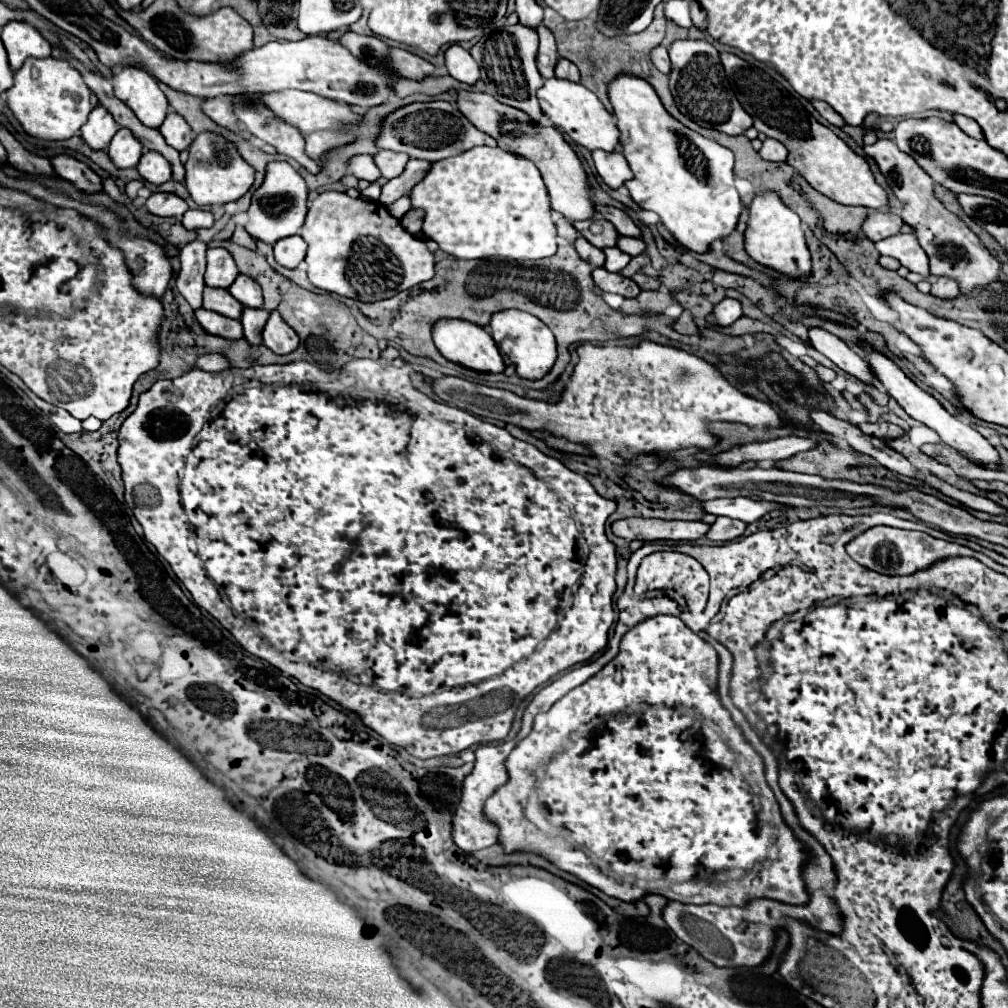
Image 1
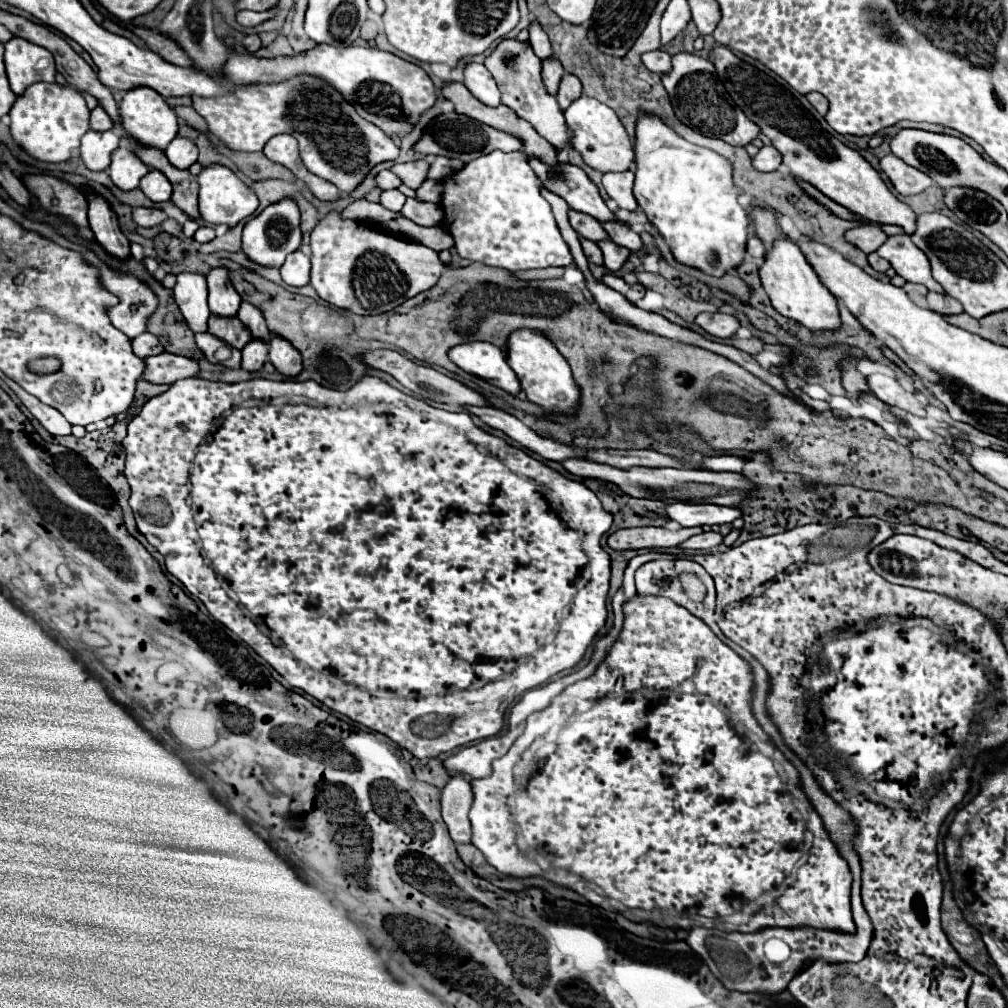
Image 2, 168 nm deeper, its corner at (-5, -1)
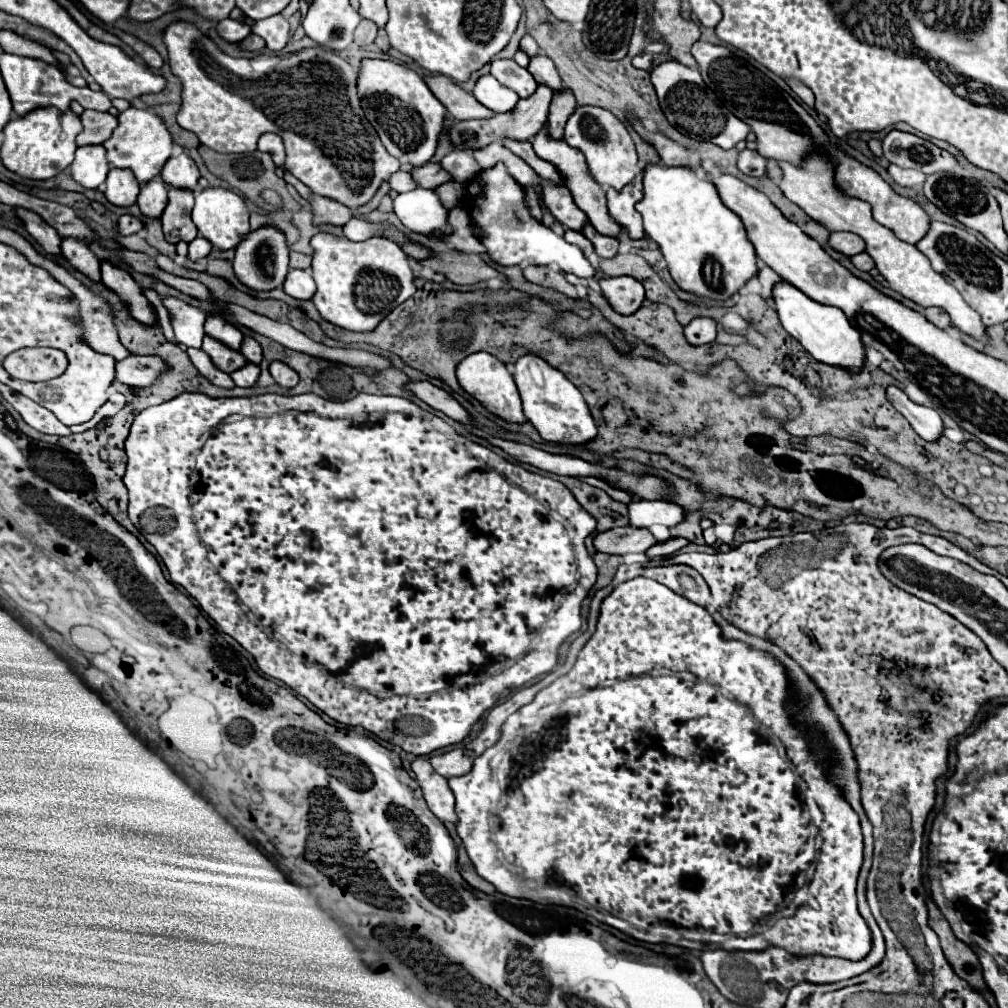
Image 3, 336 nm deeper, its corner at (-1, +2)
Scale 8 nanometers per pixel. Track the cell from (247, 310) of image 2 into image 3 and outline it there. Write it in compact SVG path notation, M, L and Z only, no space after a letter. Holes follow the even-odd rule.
M245 335L243 337L243 341L241 341L241 353L247 357L247 361L253 361L253 363L261 363L261 359L263 359L263 355L261 355L261 345L253 339L253 337L249 337L249 335Z

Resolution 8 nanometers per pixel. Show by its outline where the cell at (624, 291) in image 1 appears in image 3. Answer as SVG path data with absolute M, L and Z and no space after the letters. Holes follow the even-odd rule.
M607 277L607 279L599 279L599 285L603 295L623 315L635 313L645 299L643 285L633 277Z

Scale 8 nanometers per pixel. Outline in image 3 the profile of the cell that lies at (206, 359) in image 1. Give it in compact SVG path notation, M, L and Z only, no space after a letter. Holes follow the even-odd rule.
M129 355L123 361L117 361L117 381L129 387L149 387L157 381L169 365L155 355Z

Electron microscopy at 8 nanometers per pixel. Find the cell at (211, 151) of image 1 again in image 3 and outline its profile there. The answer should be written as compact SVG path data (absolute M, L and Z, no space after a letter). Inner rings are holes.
M209 187L195 195L195 207L193 207L193 221L199 229L199 235L209 239L213 247L217 249L231 249L241 241L241 235L249 233L249 209L247 201L241 199L237 193L223 189L223 187Z

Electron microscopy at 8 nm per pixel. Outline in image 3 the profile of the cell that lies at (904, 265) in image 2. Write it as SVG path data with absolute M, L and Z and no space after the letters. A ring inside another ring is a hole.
M813 155L801 167L795 167L789 163L779 163L779 165L783 169L783 181L779 187L785 193L785 197L789 197L789 201L801 205L801 209L815 221L821 221L821 225L827 225L829 231L851 231L851 233L857 233L859 237L863 237L867 243L865 251L873 257L879 273L889 281L891 289L899 291L903 297L913 299L921 307L931 307L931 305L941 307L943 311L947 311L951 315L951 323L957 325L961 331L973 335L975 339L987 341L985 325L981 323L979 313L973 311L965 303L961 293L953 285L949 285L945 281L945 277L941 277L939 273L933 271L929 259L915 245L899 241L899 237L893 231L879 225L871 217L871 207L865 201L859 201L859 199L853 199L853 197L847 197L847 195L841 195L835 191L833 161Z

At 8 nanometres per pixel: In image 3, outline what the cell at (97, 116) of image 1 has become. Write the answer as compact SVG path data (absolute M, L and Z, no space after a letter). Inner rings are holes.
M83 145L71 163L71 175L87 189L97 189L109 173L109 163L103 145Z

